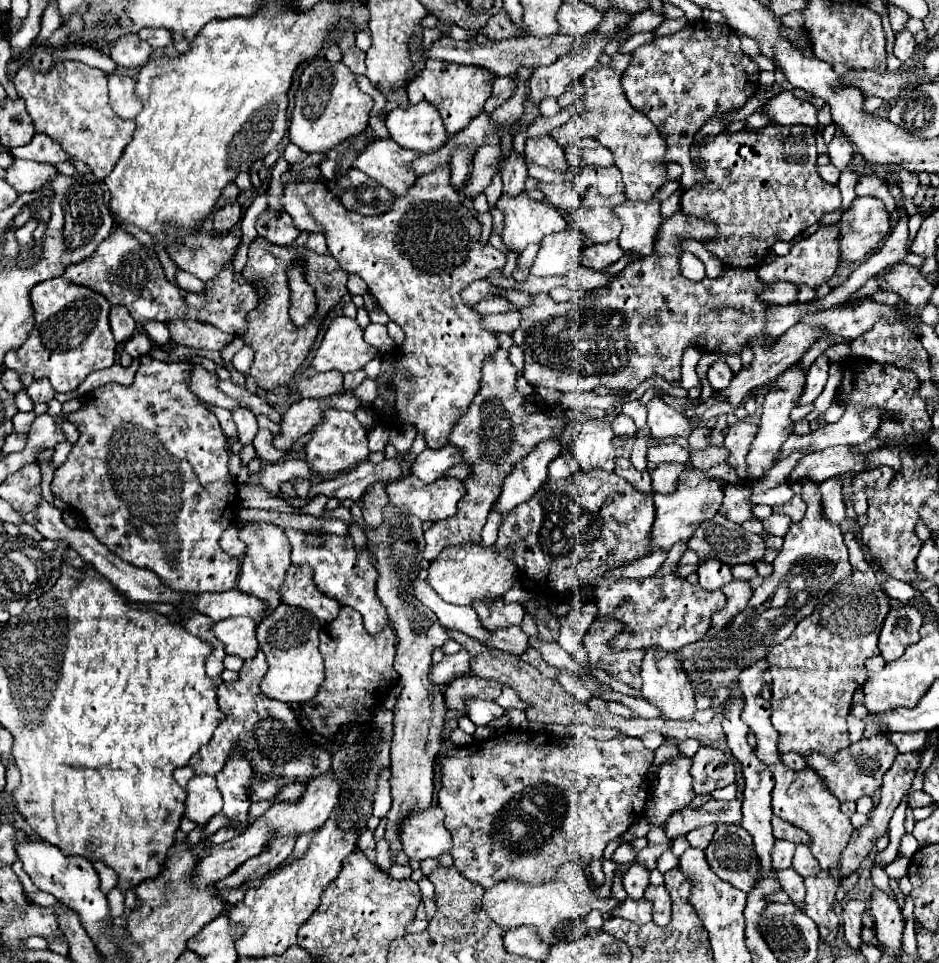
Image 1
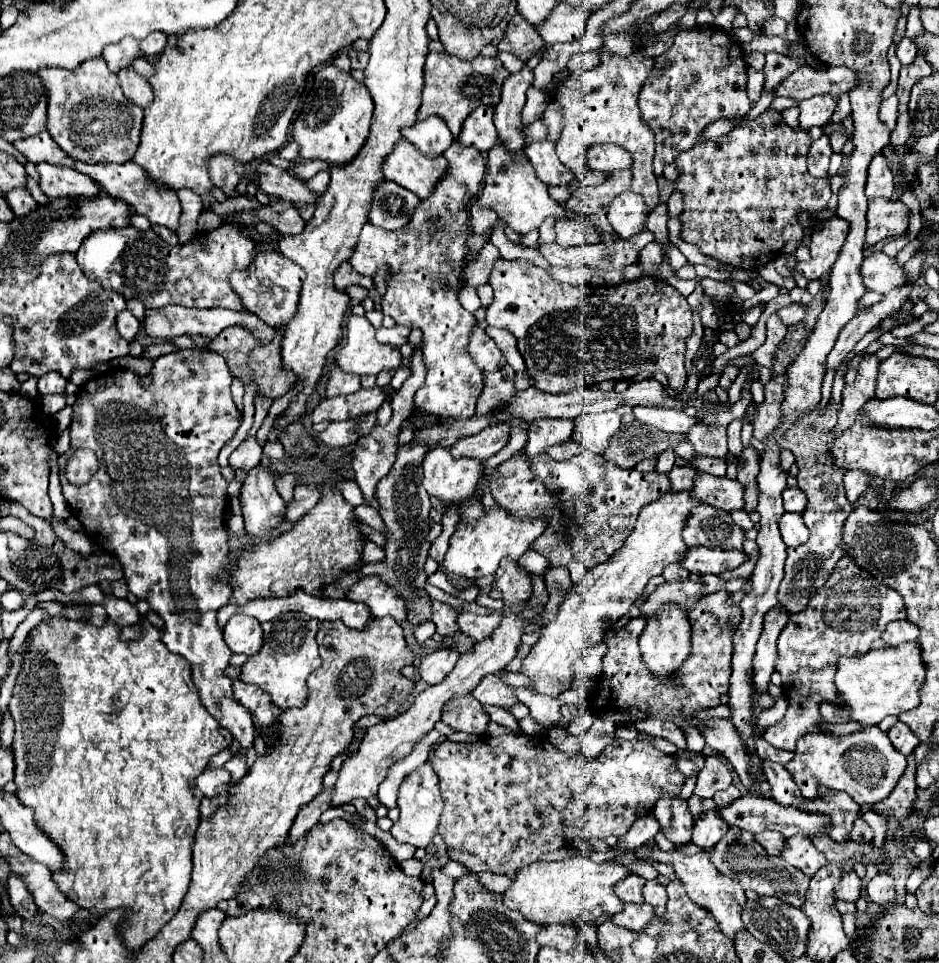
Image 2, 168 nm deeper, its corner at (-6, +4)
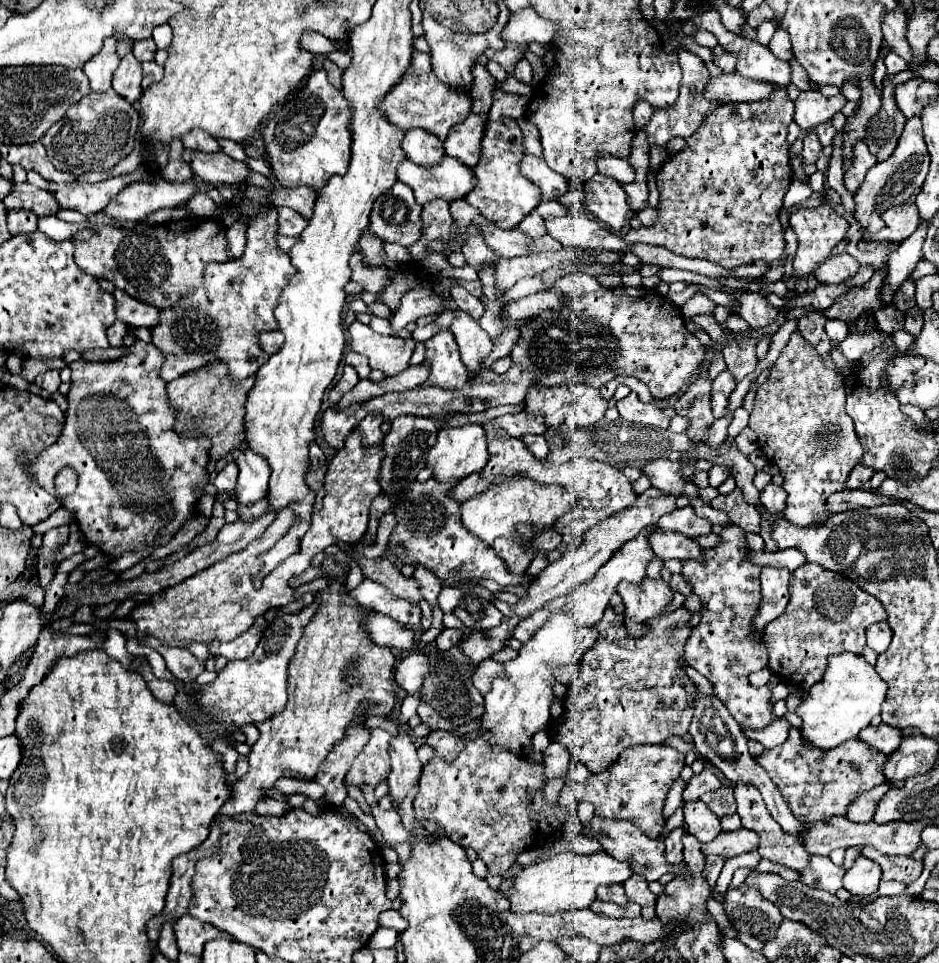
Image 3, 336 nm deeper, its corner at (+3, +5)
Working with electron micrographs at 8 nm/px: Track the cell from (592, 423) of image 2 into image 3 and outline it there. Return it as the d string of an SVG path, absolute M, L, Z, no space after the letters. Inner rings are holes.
M581 383L581 385L573 387L573 393L575 393L575 405L573 405L573 411L569 417L571 425L583 429L583 427L591 427L599 419L603 419L607 401L599 395L599 389L593 389L593 387Z

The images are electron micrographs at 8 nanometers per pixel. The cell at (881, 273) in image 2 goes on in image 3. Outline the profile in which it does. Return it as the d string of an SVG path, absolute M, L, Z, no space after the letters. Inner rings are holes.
M843 253L837 257L829 257L825 263L817 267L813 275L819 279L819 283L845 283L857 273L857 269L859 261L849 253Z

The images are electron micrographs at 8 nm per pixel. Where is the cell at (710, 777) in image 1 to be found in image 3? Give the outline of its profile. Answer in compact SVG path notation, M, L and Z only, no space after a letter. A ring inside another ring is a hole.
M705 767L699 775L693 775L693 777L691 777L689 785L687 785L685 791L683 791L683 801L685 801L685 803L687 803L687 801L697 801L703 793L715 791L715 789L719 789L719 787L721 787L721 781L717 779L717 775L715 775L709 767Z

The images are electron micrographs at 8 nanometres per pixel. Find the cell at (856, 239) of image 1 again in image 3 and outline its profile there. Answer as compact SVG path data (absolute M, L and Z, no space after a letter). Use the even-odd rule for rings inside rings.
M903 203L897 207L891 207L883 213L883 221L885 227L881 231L877 231L875 235L869 235L869 239L863 241L903 241L907 239L919 223L919 213L917 207L911 203Z

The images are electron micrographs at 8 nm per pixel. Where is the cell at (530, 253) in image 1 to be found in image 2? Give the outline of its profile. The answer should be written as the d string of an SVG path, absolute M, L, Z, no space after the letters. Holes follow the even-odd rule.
M546 218L540 226L540 240L542 242L554 242L554 222L556 218Z

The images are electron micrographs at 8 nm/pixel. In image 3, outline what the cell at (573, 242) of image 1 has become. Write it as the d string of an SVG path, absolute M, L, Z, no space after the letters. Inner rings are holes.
M567 213L563 217L545 219L547 233L557 239L563 247L601 247L603 239L611 235L605 225L599 225L595 219L585 213Z

